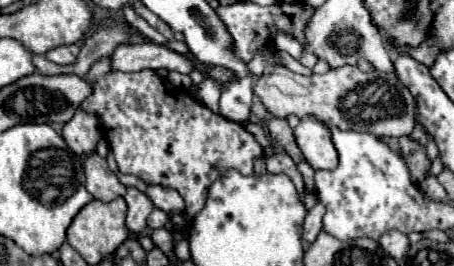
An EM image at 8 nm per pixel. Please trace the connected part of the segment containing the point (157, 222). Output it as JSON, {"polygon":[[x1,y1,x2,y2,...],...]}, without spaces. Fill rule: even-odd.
{"polygon":[[153,209,153,213,151,213,149,219,147,219,147,225,149,225,151,229,157,229,157,227,165,227,167,221,169,221,169,215,167,215,167,213,163,213,161,209]]}

